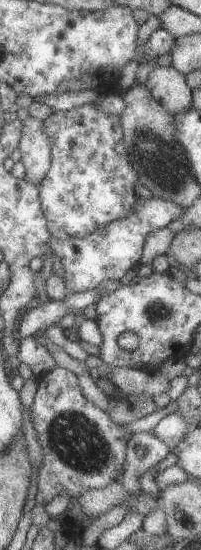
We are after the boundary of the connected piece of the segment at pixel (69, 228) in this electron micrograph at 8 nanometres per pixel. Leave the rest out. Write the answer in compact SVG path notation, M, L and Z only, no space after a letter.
M87 103L71 110L52 112L44 121L53 145L53 160L50 171L41 183L41 204L49 221L53 238L85 238L112 220L129 216L134 197L137 172L128 158L124 144L124 130L120 129L120 117L108 114L96 104Z

